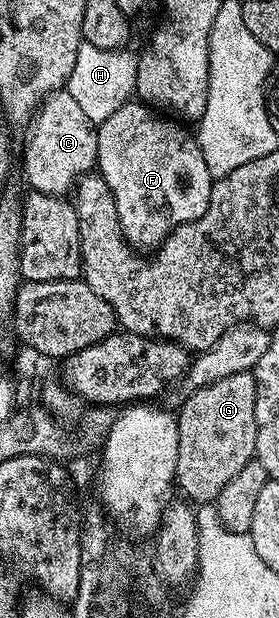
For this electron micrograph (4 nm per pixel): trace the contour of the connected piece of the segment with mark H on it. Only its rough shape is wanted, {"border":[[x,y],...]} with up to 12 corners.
{"border":[[84,41],[64,89],[99,125],[135,94],[138,55]]}

